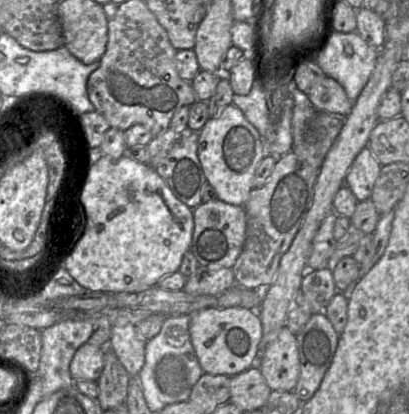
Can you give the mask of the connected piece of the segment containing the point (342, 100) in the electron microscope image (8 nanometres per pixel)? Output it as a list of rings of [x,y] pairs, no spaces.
[[[324,77],[314,83],[306,97],[316,110],[332,115],[347,116],[353,106],[344,88],[330,77]]]

